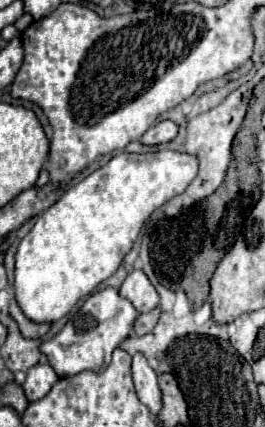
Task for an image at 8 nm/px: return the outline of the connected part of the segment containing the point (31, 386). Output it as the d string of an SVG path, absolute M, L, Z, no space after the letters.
M38 363L28 371L22 387L24 387L28 401L38 401L52 389L56 381L58 381L58 375L50 367L50 363Z

